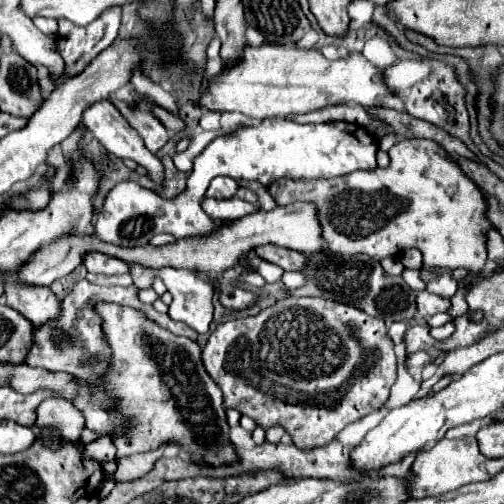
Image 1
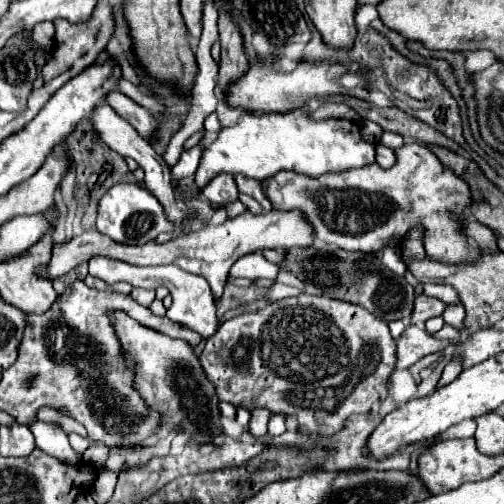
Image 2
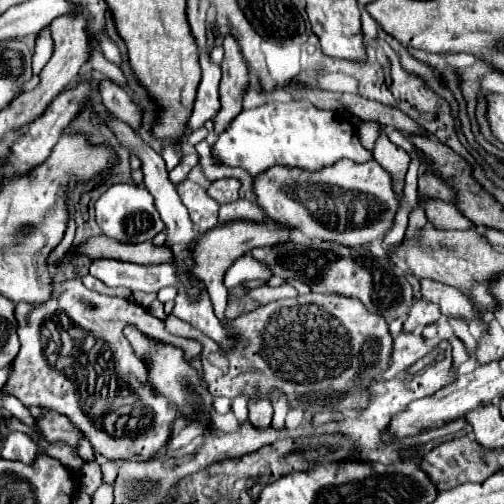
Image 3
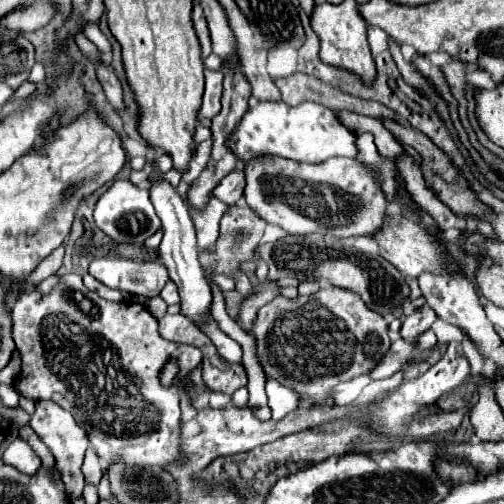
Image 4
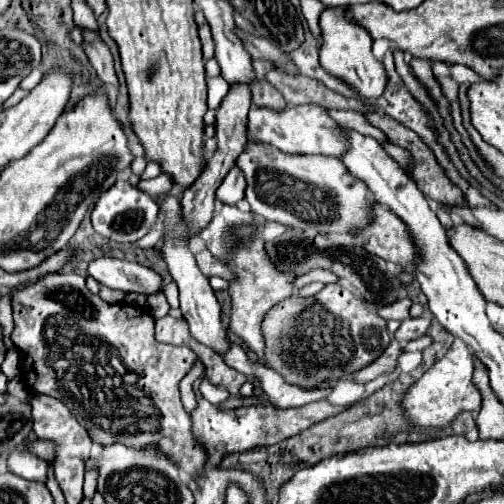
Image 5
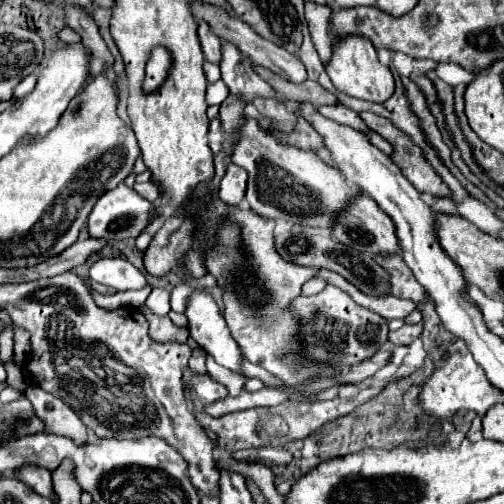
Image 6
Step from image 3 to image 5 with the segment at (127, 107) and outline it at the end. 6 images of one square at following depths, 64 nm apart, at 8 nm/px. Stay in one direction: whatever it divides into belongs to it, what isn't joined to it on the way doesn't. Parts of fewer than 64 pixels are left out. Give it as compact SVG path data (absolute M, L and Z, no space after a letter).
M80 28L80 30L82 30L84 36L82 48L84 48L90 64L96 68L98 78L104 84L114 84L118 88L118 78L116 78L116 72L114 72L114 64L112 64L112 56L110 56L108 46L102 42L98 32L84 30L84 28Z

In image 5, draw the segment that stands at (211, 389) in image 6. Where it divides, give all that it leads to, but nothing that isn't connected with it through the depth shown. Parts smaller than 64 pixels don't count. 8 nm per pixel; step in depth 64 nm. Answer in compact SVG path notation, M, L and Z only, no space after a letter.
M202 380L202 384L200 384L200 392L202 392L202 396L204 396L210 404L214 404L214 406L220 406L222 402L228 400L228 392L226 392L224 388L220 388L220 386L210 384L208 380Z

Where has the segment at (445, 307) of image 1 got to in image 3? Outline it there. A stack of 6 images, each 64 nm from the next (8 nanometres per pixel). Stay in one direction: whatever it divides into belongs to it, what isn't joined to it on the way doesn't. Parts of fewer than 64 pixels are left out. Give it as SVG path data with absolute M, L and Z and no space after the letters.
M420 298L420 300L414 302L414 306L412 306L412 310L410 310L408 320L404 322L404 330L422 328L422 326L426 326L426 324L436 322L440 316L442 316L442 312L440 312L440 308L438 308L436 304L432 304L432 302Z

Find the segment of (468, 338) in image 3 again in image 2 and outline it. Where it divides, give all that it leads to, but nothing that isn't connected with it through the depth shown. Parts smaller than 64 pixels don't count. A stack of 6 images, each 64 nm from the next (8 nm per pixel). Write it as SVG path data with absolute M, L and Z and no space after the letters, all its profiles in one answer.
M462 303L447 306L446 310L444 310L444 314L442 314L444 322L446 322L446 324L456 326L458 330L462 330L462 328L464 328L464 326L462 326L462 320L464 320L465 316L466 313Z

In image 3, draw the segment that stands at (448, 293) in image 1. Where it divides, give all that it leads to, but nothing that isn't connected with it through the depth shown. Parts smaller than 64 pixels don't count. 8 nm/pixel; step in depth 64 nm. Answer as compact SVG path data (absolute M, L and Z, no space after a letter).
M422 280L422 296L434 304L440 306L444 316L464 316L468 320L476 320L480 324L484 324L480 318L476 318L476 312L470 304L468 298L464 298L462 292L458 292L452 286L434 282L434 280Z

